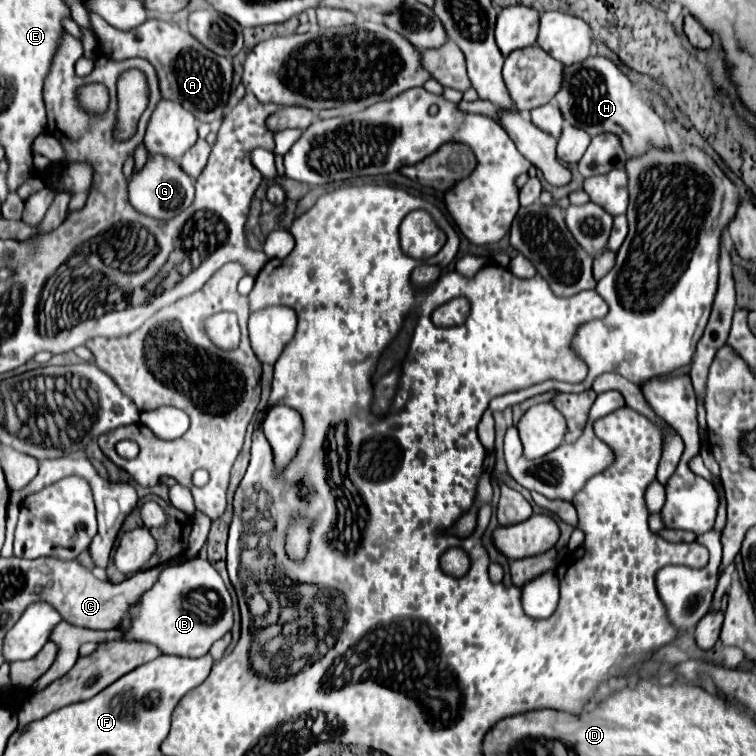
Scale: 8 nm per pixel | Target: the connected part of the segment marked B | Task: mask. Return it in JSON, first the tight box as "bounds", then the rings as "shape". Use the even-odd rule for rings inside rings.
{"bounds":[124,559,232,657],"shape":[[[194,559],[186,561],[184,565],[164,569],[160,573],[160,579],[156,581],[156,587],[144,593],[142,601],[130,611],[128,625],[124,623],[124,637],[126,639],[138,639],[158,645],[166,655],[180,655],[180,657],[200,657],[206,655],[214,641],[218,641],[226,631],[232,629],[232,599],[230,593],[218,575],[218,571],[206,561],[206,559]]]}

